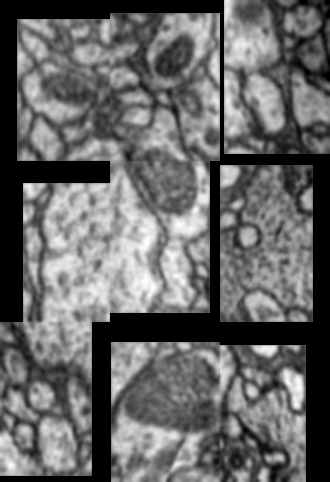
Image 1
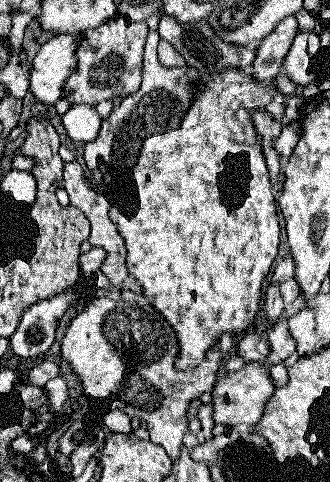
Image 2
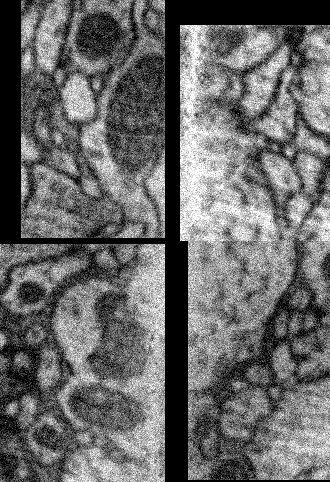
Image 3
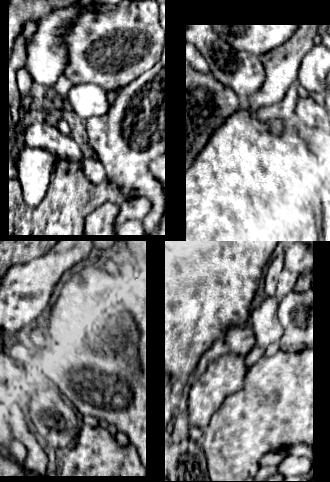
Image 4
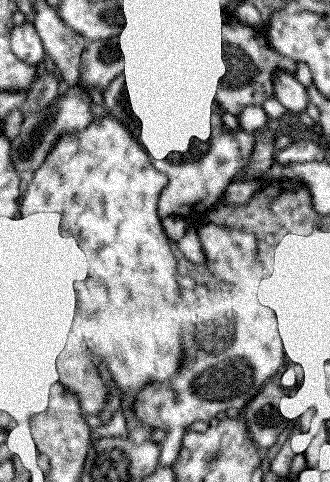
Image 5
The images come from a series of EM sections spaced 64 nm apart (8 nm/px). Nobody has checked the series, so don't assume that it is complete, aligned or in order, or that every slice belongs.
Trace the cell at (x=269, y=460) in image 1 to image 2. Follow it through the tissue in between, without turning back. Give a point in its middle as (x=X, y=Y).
(x=24, y=446)

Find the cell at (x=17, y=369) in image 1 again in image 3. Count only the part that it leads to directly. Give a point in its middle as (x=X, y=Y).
(x=279, y=323)

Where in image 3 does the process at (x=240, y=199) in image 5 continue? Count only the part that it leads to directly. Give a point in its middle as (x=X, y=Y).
(x=90, y=187)

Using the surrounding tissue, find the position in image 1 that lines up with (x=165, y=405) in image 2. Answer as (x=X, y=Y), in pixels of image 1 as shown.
(x=142, y=470)

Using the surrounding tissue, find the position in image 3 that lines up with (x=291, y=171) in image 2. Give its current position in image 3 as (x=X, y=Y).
(x=303, y=240)

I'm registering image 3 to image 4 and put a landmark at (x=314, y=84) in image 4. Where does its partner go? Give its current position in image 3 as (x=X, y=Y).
(x=279, y=125)

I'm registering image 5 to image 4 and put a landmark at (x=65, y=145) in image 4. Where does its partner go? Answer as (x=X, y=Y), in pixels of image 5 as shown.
(x=284, y=161)

